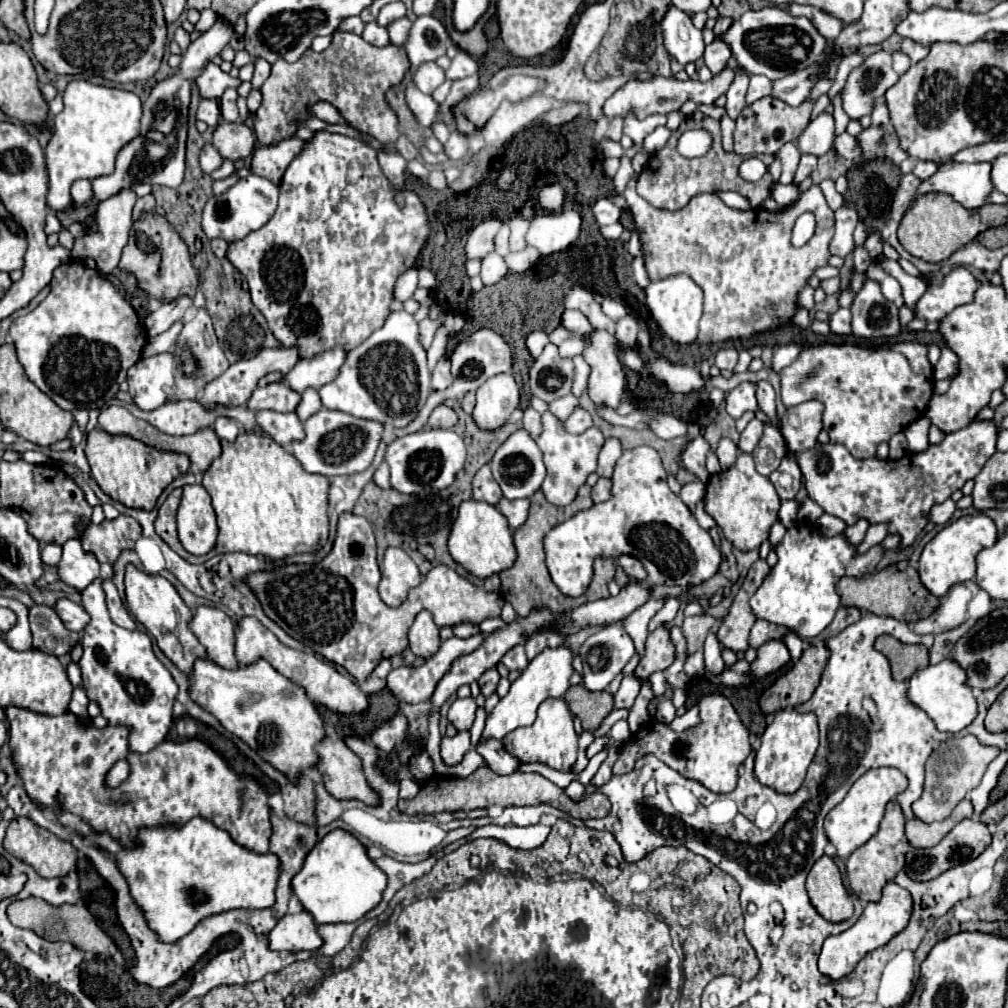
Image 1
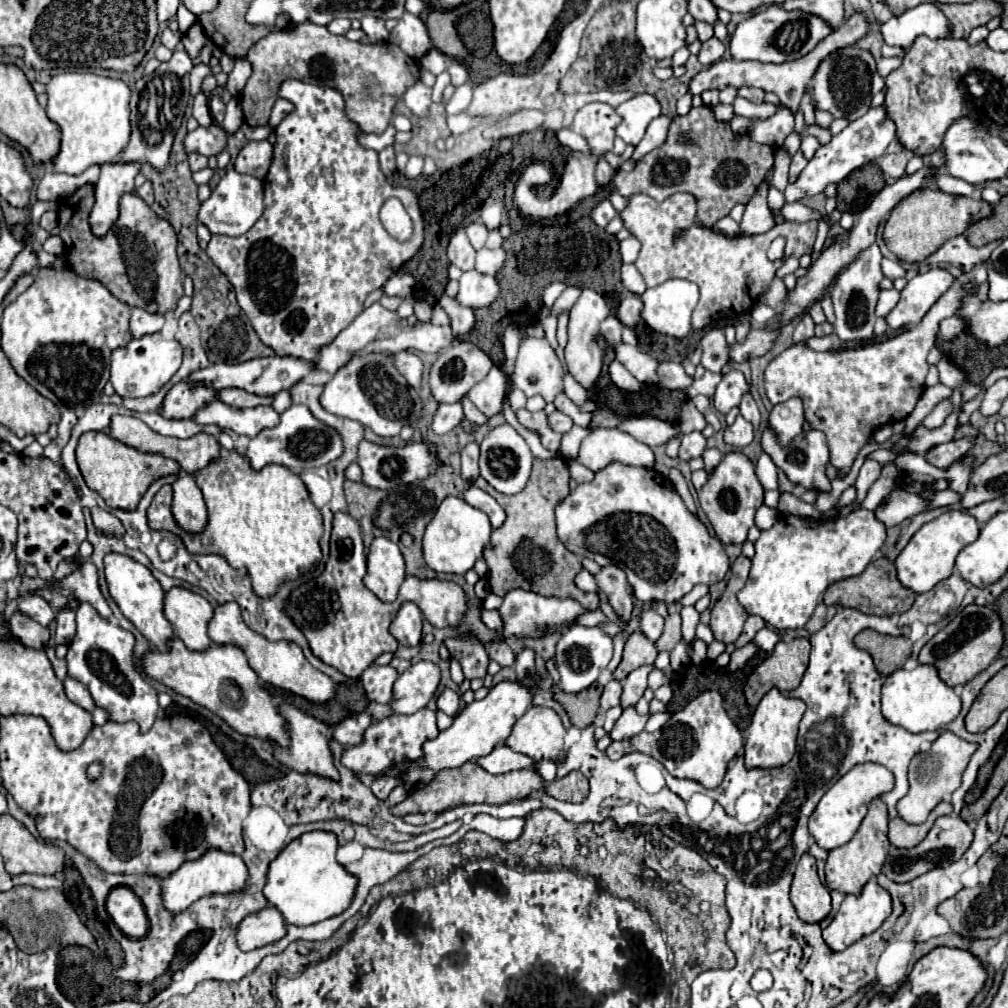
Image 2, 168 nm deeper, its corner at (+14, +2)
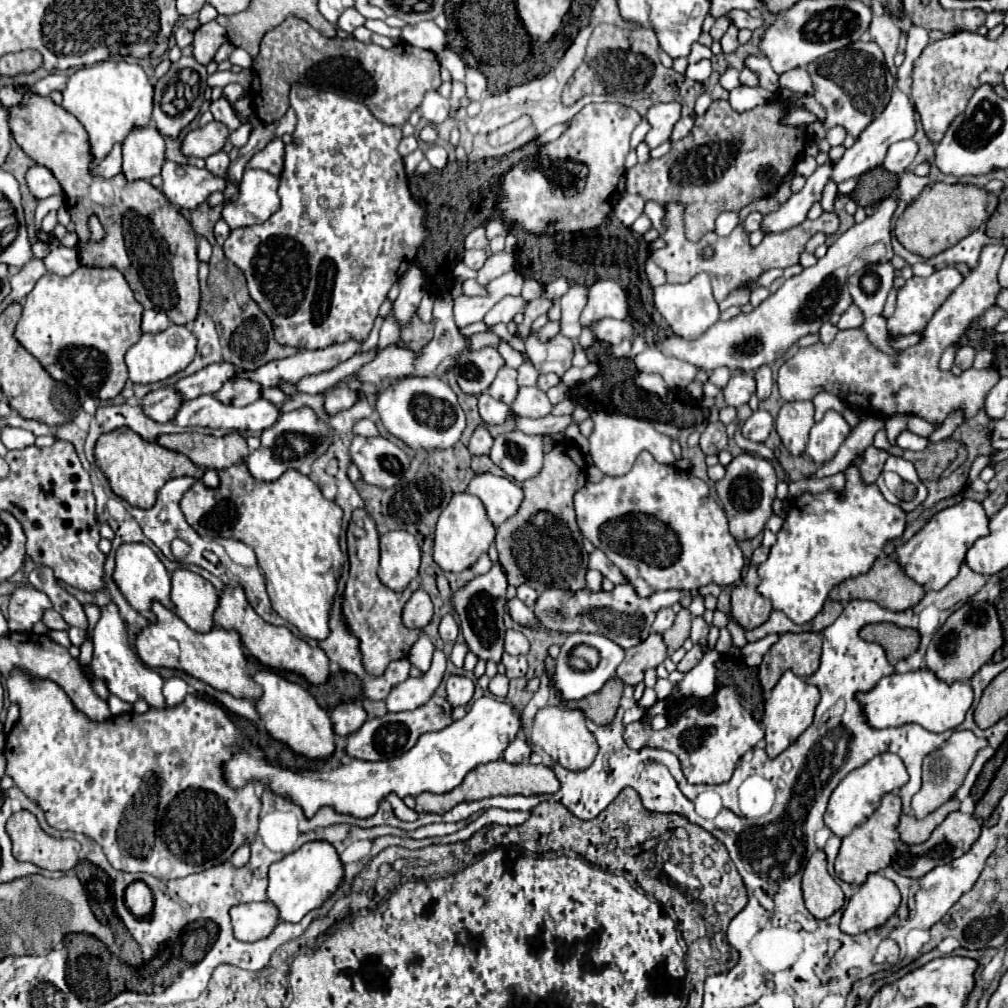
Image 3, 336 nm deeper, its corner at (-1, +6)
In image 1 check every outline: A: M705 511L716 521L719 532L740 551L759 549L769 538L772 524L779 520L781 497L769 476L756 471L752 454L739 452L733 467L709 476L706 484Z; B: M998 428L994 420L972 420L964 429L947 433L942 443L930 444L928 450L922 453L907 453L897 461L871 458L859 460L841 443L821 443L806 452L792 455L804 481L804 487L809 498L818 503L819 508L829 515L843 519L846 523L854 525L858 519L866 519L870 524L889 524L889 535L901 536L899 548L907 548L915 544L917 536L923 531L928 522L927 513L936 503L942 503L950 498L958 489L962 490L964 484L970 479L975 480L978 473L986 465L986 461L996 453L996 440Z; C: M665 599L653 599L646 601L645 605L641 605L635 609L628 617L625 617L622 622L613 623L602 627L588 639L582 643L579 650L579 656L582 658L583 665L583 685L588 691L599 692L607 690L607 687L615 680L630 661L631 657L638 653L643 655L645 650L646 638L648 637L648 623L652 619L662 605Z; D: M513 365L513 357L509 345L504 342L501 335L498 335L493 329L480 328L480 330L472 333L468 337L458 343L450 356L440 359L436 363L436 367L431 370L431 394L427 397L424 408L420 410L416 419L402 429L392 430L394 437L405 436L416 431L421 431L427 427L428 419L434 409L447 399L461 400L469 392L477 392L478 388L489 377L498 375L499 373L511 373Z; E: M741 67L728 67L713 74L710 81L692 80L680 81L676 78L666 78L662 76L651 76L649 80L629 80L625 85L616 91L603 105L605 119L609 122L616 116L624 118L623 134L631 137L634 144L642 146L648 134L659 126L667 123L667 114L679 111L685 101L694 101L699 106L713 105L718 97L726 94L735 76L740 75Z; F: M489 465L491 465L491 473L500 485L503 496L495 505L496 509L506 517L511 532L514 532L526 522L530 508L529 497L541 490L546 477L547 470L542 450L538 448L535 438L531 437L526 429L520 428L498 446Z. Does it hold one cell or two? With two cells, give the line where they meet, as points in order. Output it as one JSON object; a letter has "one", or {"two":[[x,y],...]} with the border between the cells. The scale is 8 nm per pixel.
{"A":"one","B":"one","C":{"two":[[621,622],[621,627],[633,642],[637,652]]},"D":{"two":[[448,357],[452,380],[444,390],[432,391]]},"E":{"two":[[666,114],[652,112],[639,117],[629,112],[625,118]]},"F":{"two":[[503,496],[511,499],[528,498]]}}

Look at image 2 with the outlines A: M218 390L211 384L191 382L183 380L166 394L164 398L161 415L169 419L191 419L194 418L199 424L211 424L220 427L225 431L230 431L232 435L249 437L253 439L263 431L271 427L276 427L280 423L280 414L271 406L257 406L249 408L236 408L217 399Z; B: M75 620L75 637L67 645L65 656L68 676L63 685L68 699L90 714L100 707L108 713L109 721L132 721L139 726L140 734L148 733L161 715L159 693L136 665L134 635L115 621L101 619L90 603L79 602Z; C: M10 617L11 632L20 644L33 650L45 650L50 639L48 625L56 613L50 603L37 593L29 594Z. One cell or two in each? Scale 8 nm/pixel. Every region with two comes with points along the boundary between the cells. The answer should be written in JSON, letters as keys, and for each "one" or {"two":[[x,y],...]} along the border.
{"A":{"two":[[216,398],[202,406],[193,417]]},"B":{"two":[[67,676],[78,680],[88,689],[91,699],[96,706]]},"C":{"two":[[16,610],[28,614],[47,627]]}}

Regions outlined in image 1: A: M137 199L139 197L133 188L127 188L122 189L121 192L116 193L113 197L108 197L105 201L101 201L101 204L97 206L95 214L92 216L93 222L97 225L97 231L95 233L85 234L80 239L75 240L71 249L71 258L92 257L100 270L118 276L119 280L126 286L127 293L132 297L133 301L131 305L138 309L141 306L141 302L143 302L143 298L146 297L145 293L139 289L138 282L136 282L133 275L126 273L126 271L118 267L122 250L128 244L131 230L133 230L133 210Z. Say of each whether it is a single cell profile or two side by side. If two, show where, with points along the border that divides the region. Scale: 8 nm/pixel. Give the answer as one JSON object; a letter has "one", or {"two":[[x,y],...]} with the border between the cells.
{"A":"one"}

